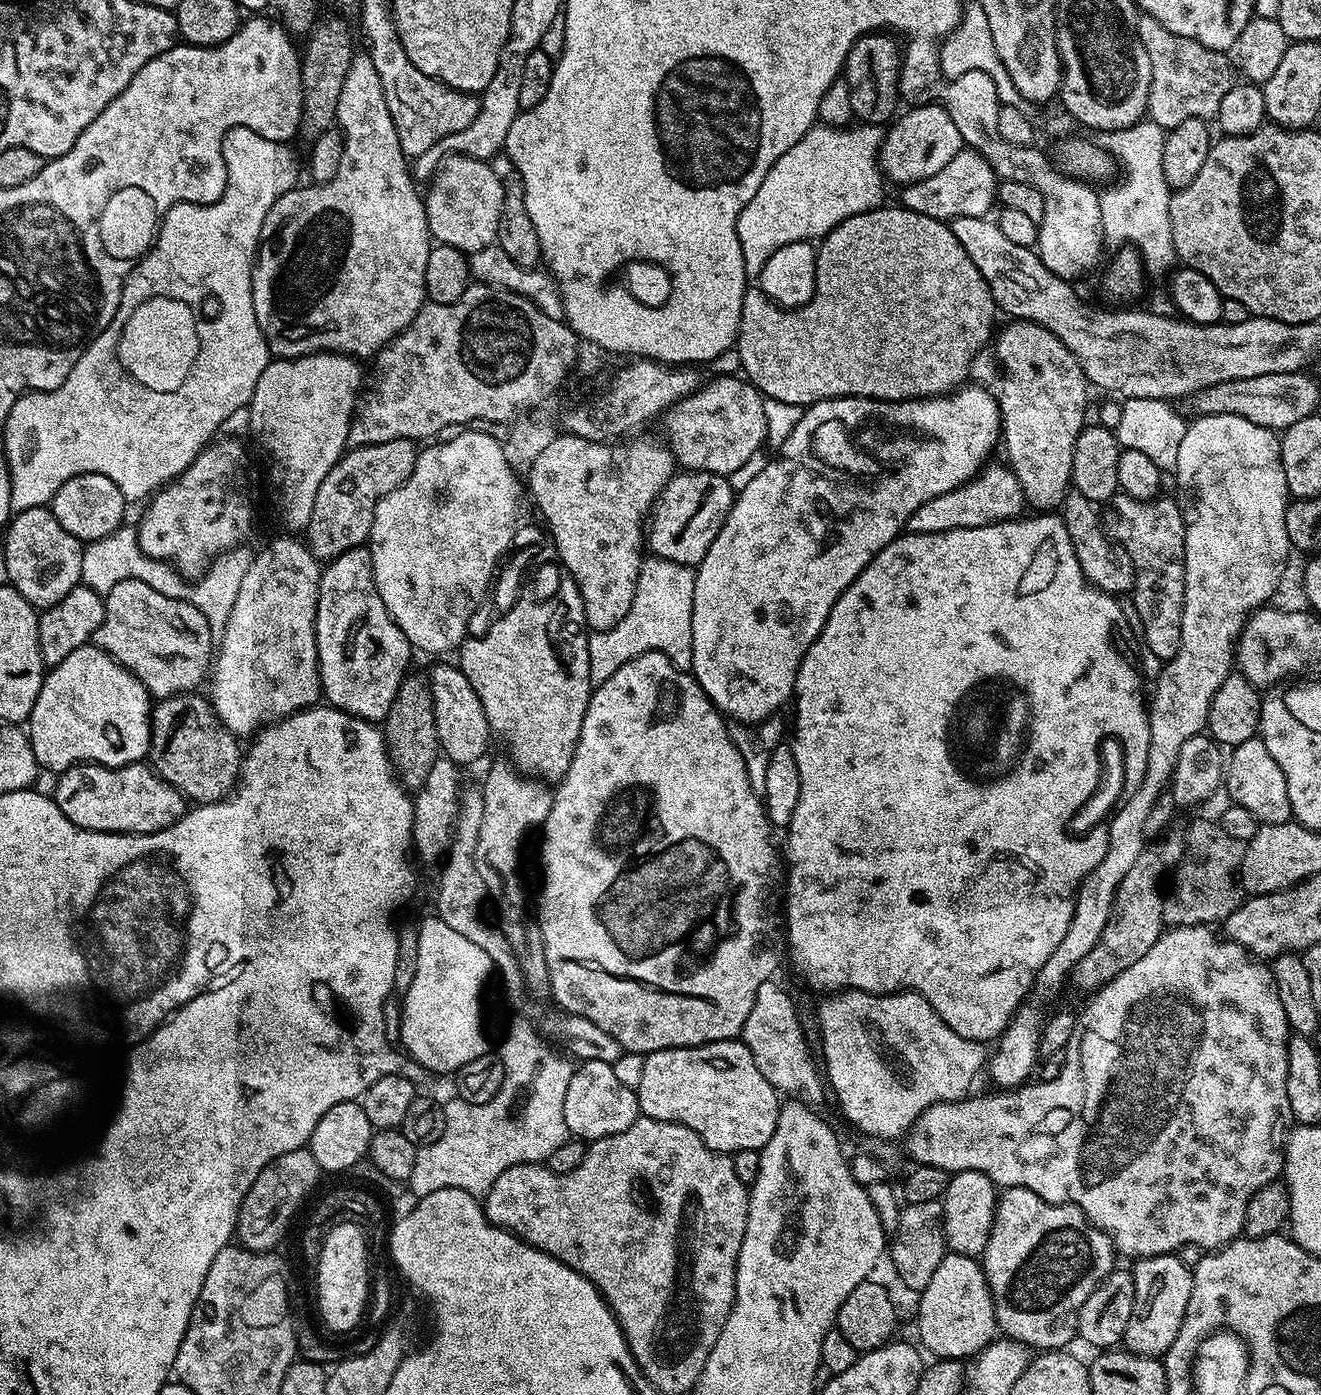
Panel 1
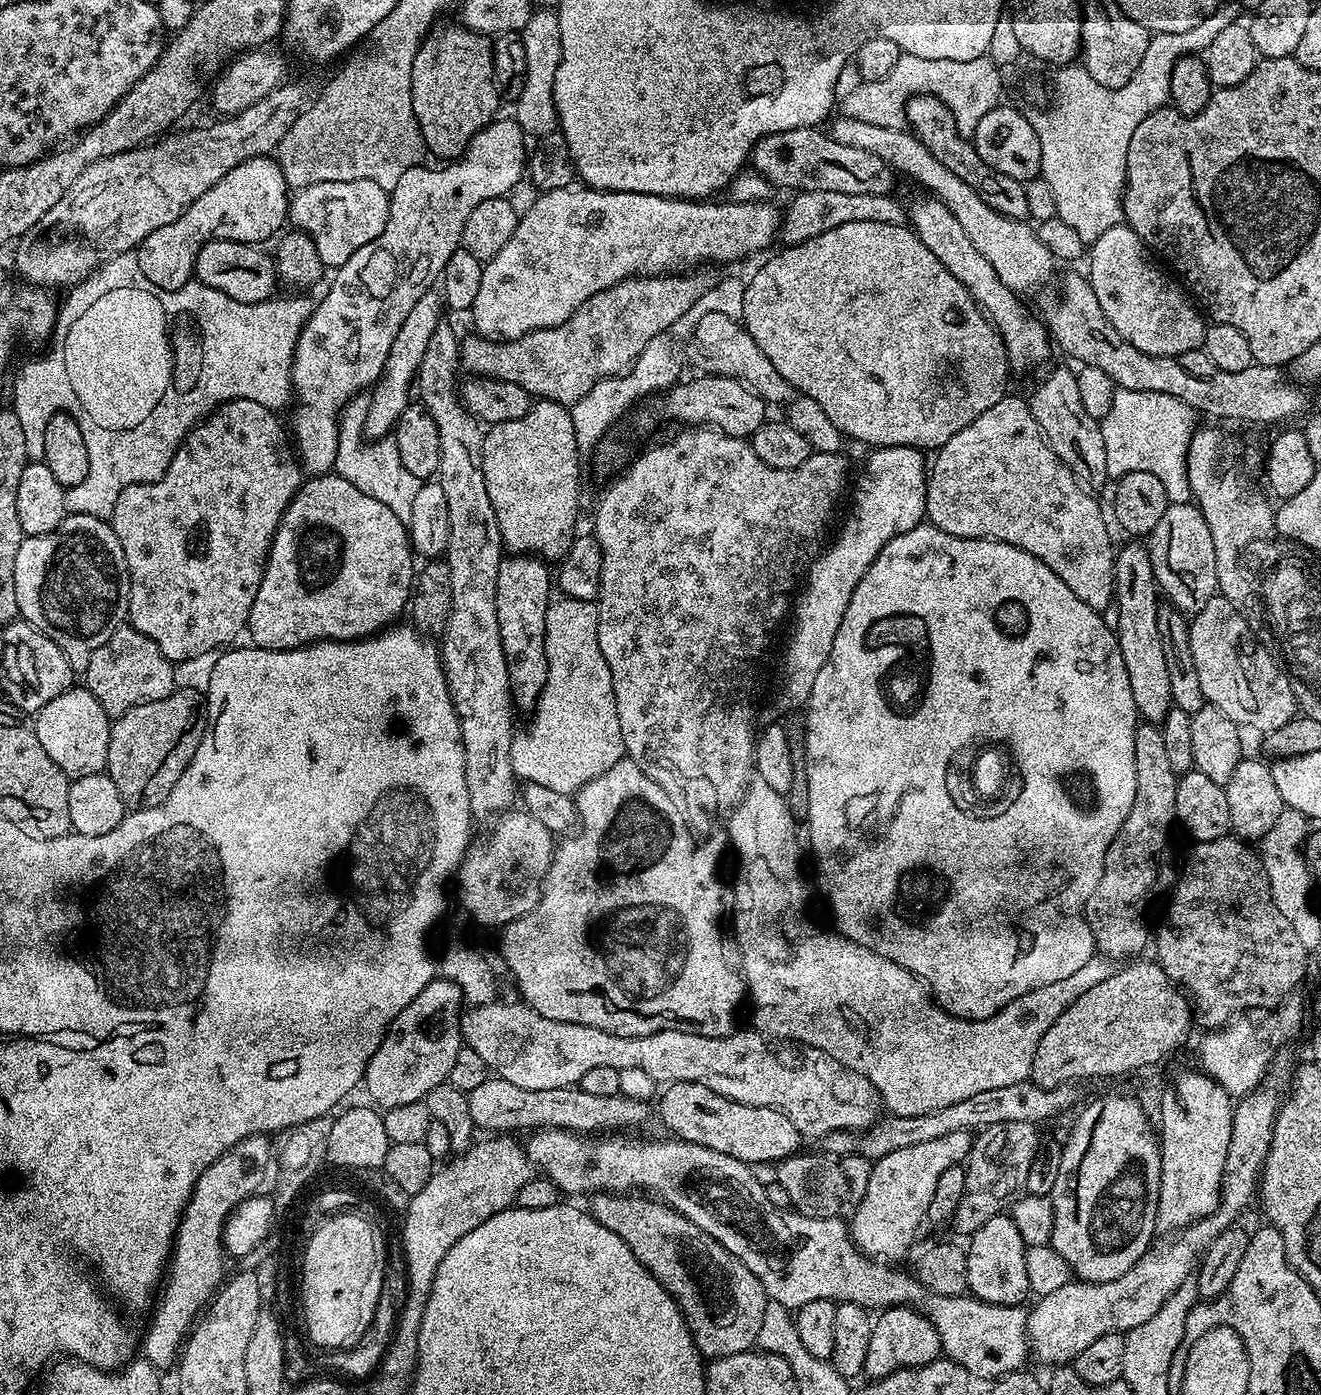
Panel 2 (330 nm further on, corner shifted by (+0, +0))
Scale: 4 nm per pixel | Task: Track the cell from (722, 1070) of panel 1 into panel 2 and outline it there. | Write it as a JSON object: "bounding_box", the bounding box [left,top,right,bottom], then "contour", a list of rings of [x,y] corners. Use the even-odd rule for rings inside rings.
{"bounding_box":[659,1080,801,1166],"contour":[[[693,1080],[669,1084],[663,1092],[659,1097],[660,1120],[672,1131],[669,1133],[673,1137],[686,1140],[689,1144],[701,1144],[710,1150],[730,1154],[749,1166],[768,1164],[771,1160],[781,1162],[801,1151],[800,1131],[784,1112],[743,1104]]]}

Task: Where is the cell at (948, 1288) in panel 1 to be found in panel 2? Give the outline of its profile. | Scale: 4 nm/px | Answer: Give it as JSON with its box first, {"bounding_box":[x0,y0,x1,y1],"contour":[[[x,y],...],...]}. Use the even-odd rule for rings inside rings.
{"bounding_box":[966,1214,1030,1306],"contour":[[[1001,1214],[990,1218],[990,1222],[972,1233],[966,1251],[966,1282],[971,1295],[977,1300],[998,1306],[1020,1306],[1025,1303],[1023,1300],[1030,1296],[1026,1245],[1011,1215]]]}

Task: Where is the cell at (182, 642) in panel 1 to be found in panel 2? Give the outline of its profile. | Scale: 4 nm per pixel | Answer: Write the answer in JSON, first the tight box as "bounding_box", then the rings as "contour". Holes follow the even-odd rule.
{"bounding_box":[82,626,177,718],"contour":[[[131,626],[116,628],[114,634],[110,634],[110,638],[106,642],[102,642],[102,646],[98,646],[98,650],[94,650],[94,654],[90,654],[90,666],[86,666],[86,670],[82,673],[82,680],[90,690],[90,694],[94,694],[94,698],[98,698],[102,710],[106,710],[109,717],[112,718],[122,715],[126,710],[139,704],[166,698],[177,689],[174,682],[173,661],[168,660],[166,654],[162,654],[159,646],[150,638],[146,638],[146,634],[142,634]]]}

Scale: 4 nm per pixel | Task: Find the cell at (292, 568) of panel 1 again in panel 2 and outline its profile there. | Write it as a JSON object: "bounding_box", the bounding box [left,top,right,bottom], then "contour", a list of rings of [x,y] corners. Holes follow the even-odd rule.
{"bounding_box":[364,290,446,438],"contour":[[[430,290],[414,302],[414,310],[406,314],[406,322],[402,322],[402,330],[398,330],[398,338],[394,338],[394,346],[390,346],[390,354],[386,358],[384,373],[371,389],[368,401],[364,433],[365,437],[384,438],[395,429],[400,422],[400,415],[410,407],[408,391],[413,391],[414,381],[417,379],[422,354],[426,354],[426,342],[430,342],[430,334],[442,322],[440,316],[446,312],[443,295],[439,291]]]}

